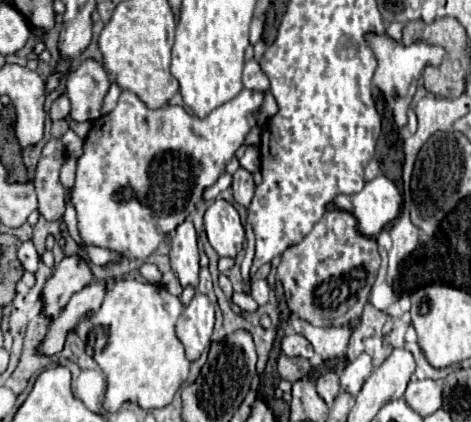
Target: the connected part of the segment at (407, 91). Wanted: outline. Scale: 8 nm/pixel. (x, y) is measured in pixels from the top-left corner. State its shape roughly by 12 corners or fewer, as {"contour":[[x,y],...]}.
{"contour":[[368,34],[378,58],[374,84],[406,126],[422,68],[444,58],[440,46],[402,46]]}

